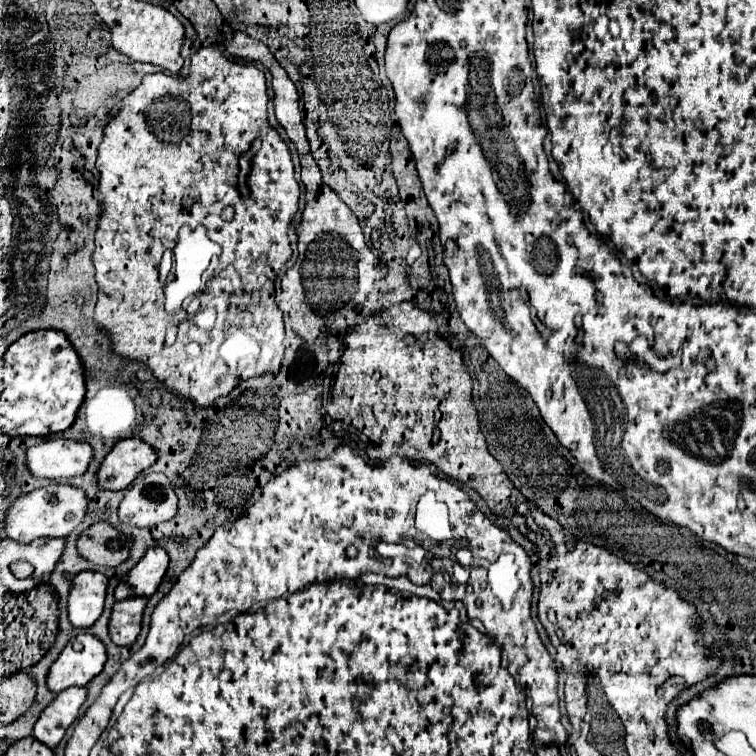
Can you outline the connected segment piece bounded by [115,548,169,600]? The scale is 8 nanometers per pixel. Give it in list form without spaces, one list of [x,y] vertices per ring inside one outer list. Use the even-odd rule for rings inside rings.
[[[149,548],[145,556],[125,576],[121,576],[115,588],[115,600],[129,596],[151,596],[161,584],[167,564],[169,556],[163,548]]]

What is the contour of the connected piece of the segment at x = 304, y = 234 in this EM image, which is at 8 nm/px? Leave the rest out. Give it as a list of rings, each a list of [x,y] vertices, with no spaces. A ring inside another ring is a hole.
[[[261,42],[261,64],[269,68],[273,74],[275,116],[299,152],[303,166],[301,180],[305,184],[305,200],[307,200],[299,224],[299,256],[295,258],[295,264],[291,264],[285,270],[285,276],[281,280],[279,308],[283,312],[285,324],[305,342],[311,344],[317,338],[327,336],[343,340],[347,330],[359,324],[355,322],[355,312],[365,302],[367,294],[373,290],[373,284],[377,280],[373,254],[363,240],[357,216],[347,208],[345,202],[337,198],[337,194],[329,186],[323,186],[319,166],[309,154],[309,142],[297,106],[299,96],[295,84],[291,82],[287,72],[279,66],[279,62],[273,58],[273,54],[263,42]],[[335,284],[343,284],[343,290],[339,288],[339,304],[335,298],[337,296]]]

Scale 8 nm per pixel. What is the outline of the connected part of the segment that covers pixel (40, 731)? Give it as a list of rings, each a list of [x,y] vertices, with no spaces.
[[[67,688],[59,692],[35,722],[33,736],[45,746],[55,748],[65,736],[69,724],[79,716],[79,708],[85,702],[85,696],[85,688]]]

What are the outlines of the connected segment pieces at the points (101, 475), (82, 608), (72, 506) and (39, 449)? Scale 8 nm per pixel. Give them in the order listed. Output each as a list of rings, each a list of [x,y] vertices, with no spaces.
[[[141,438],[119,440],[101,462],[97,472],[97,486],[101,490],[123,490],[155,460],[155,450]]]
[[[83,570],[73,576],[69,590],[69,622],[77,628],[89,628],[103,612],[107,578],[101,572]]]
[[[49,484],[45,488],[37,488],[29,494],[23,494],[13,500],[7,508],[7,516],[1,522],[7,538],[27,544],[35,538],[63,538],[67,536],[79,522],[83,520],[87,510],[87,496],[83,490],[67,486],[67,484]]]
[[[67,438],[43,442],[27,448],[25,464],[35,478],[73,478],[87,470],[93,450],[85,442],[75,442]]]

